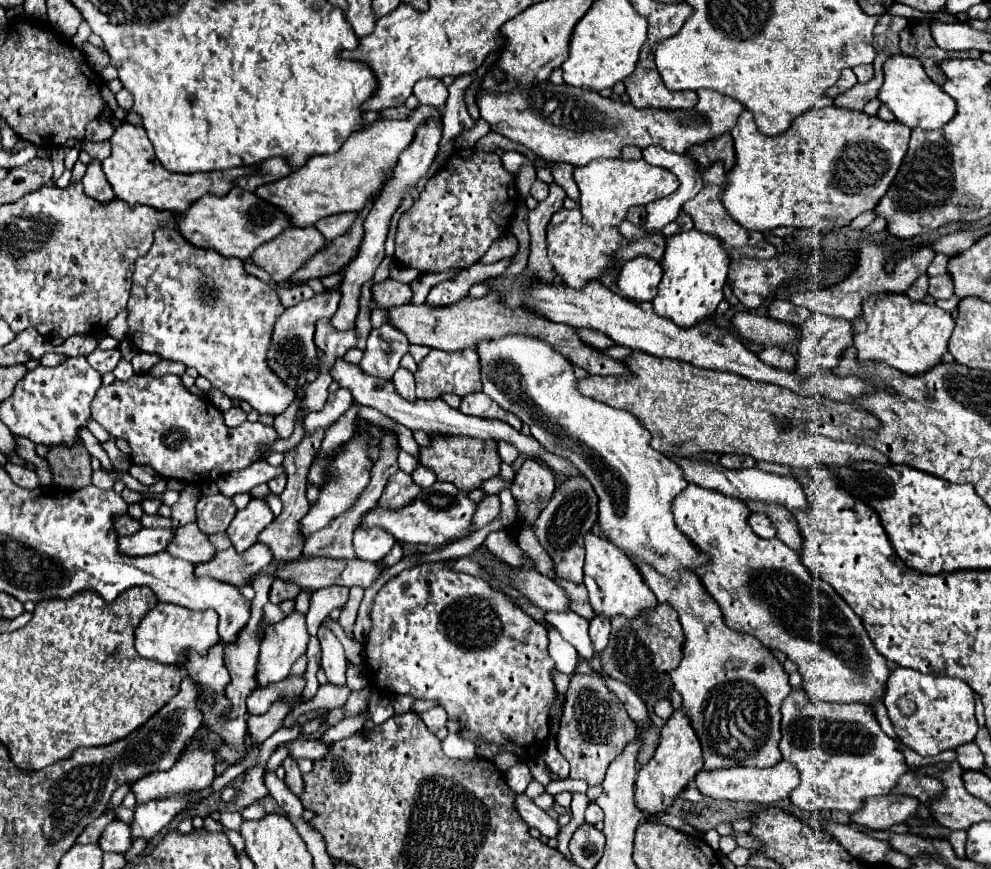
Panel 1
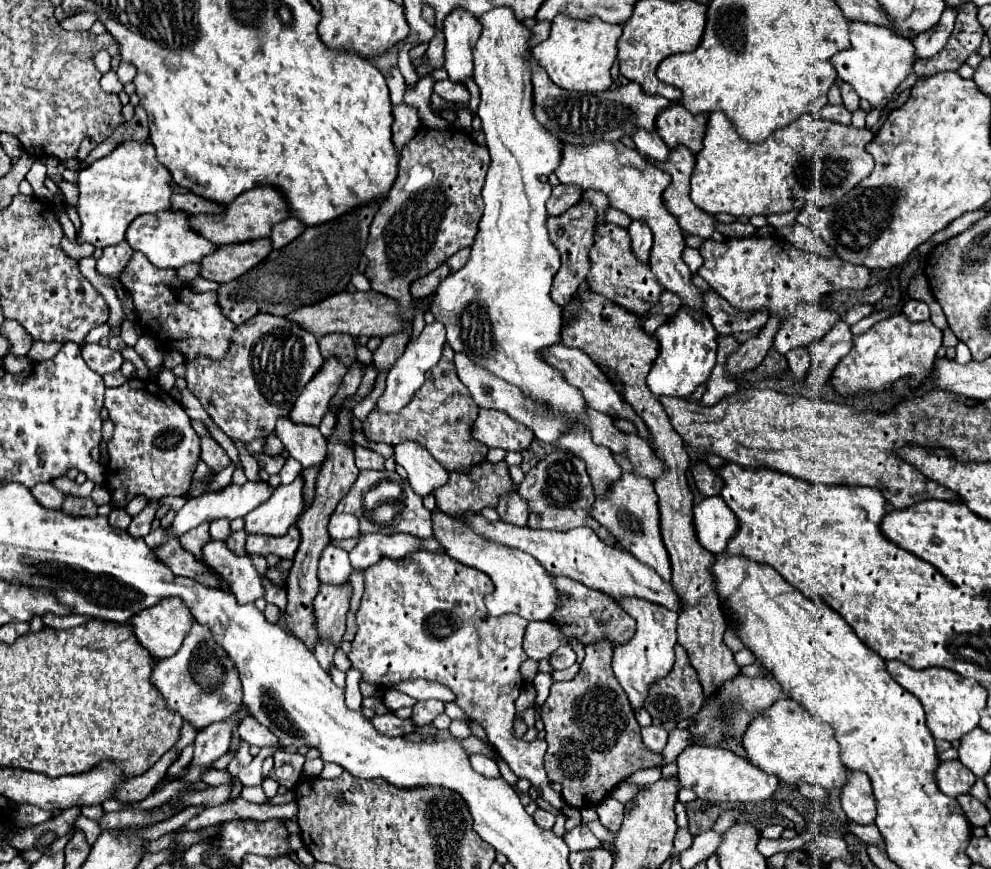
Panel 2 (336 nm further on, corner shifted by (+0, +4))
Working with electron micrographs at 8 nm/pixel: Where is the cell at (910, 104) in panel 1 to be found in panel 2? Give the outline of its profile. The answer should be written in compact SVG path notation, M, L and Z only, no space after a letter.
M850 21L850 49L836 53L830 61L838 73L838 79L852 85L860 99L870 101L874 107L892 97L894 89L910 75L914 63L914 45L906 37L896 37L892 29L870 25L862 21Z

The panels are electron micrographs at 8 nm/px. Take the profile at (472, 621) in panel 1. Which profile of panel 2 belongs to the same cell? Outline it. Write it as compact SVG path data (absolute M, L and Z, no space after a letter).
M422 549L408 553L408 557L402 559L384 557L384 561L378 561L376 565L368 567L364 571L364 587L366 589L362 595L362 605L356 613L358 633L352 641L352 651L348 653L352 667L362 673L362 679L376 683L380 687L388 687L392 683L408 679L428 679L450 687L456 695L456 705L462 707L468 713L468 717L476 719L486 729L496 753L510 765L516 777L524 777L532 785L540 787L542 797L554 809L564 809L564 799L560 797L560 793L552 791L550 781L544 773L542 761L548 747L546 741L520 741L512 729L516 713L514 701L520 695L522 685L520 663L526 659L526 653L522 649L526 621L514 615L488 615L484 595L494 591L490 577L486 573L480 573L478 569L452 561L444 551L440 553Z

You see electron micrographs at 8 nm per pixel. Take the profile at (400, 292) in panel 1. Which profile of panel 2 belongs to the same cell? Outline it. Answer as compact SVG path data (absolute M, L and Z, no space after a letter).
M444 263L444 265L440 265L438 269L434 269L432 273L420 277L418 281L412 283L412 297L414 297L414 299L430 297L430 295L436 291L436 287L440 285L440 281L446 279L448 275L450 275L450 267Z

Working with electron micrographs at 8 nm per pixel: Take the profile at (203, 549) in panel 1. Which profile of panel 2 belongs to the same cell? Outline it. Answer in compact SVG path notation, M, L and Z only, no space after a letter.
M210 541L204 545L204 559L212 569L216 569L218 575L222 575L226 585L230 585L228 589L234 593L240 605L254 603L256 599L264 597L262 577L254 569L250 557L230 553L224 541Z

